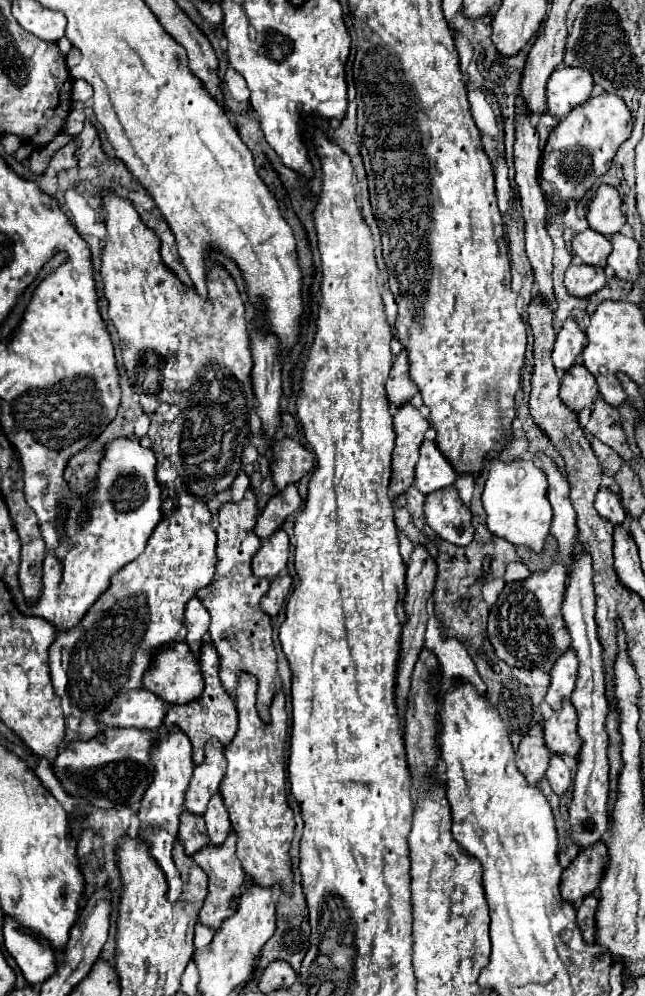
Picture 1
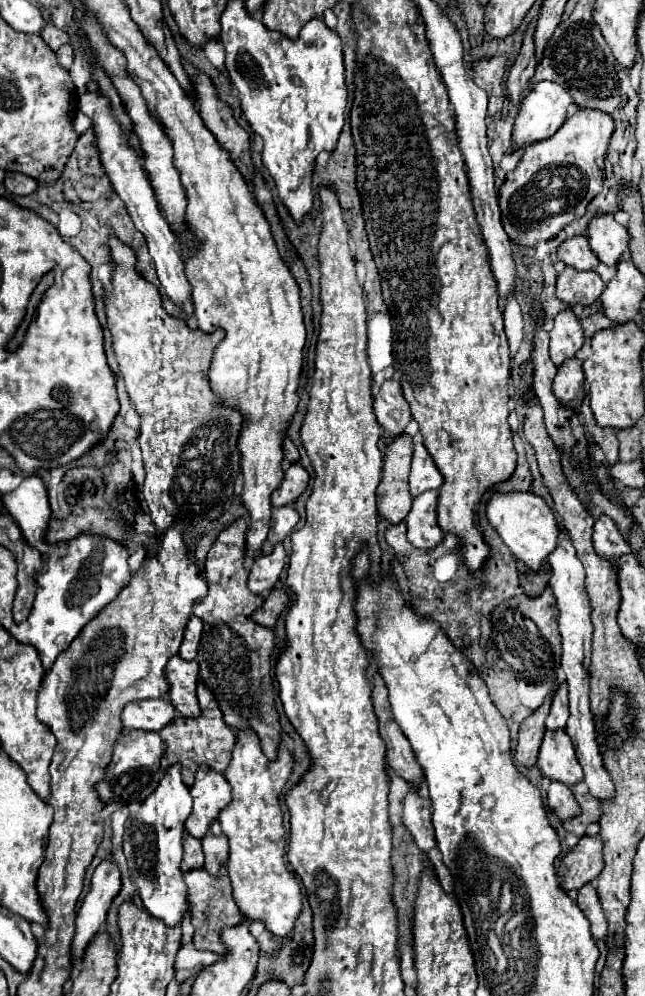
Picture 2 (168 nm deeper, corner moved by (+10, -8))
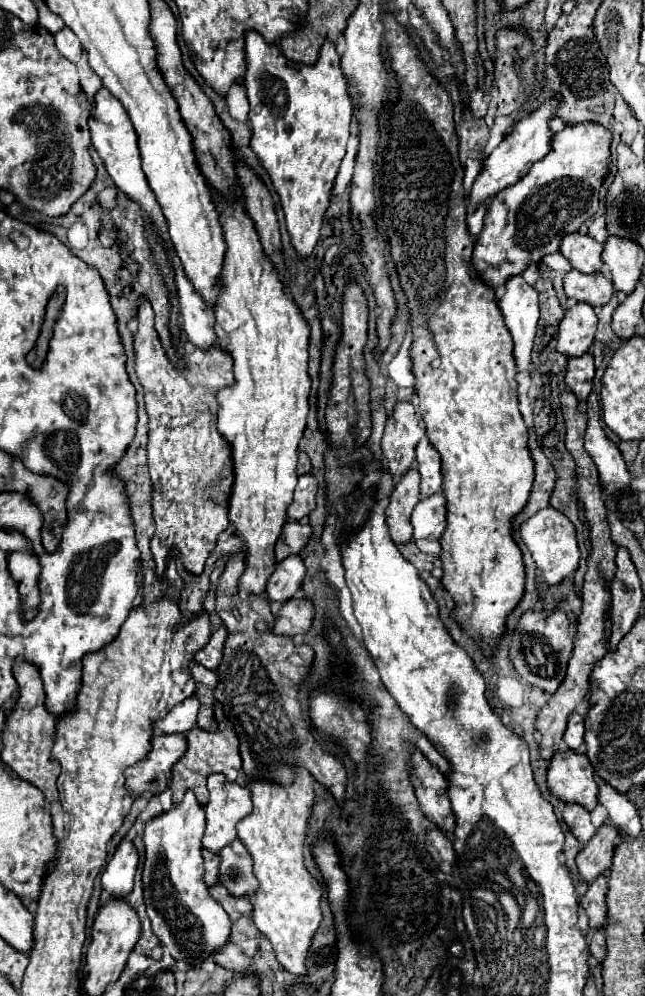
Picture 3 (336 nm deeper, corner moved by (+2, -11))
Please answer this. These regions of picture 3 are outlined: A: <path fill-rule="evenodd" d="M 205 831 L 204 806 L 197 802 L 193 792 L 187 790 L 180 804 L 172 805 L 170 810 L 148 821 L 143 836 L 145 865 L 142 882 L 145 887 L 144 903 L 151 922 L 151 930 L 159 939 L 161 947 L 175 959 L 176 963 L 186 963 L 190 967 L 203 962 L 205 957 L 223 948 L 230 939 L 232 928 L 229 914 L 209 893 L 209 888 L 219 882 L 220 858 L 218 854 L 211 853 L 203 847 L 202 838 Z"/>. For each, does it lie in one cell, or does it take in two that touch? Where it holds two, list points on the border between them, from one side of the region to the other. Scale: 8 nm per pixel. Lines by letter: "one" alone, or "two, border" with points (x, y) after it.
A: two, border (204, 848), (201, 851), (203, 860), (202, 879), (209, 887)

